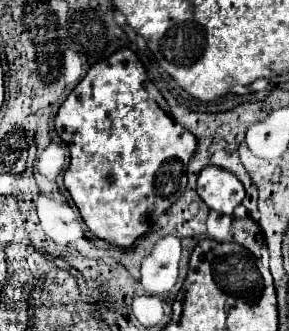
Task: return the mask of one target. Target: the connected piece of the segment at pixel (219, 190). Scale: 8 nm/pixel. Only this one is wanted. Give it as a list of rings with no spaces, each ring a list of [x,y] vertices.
[[[207,166],[201,170],[197,192],[201,200],[219,214],[233,214],[245,198],[243,184],[231,172],[217,166]]]

